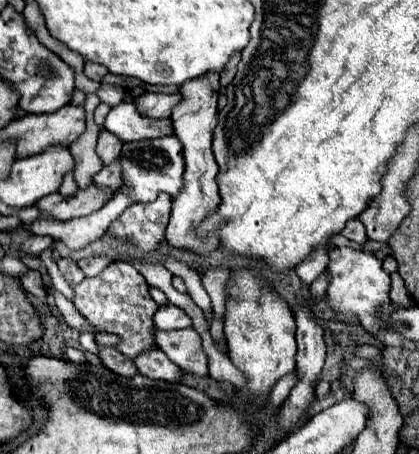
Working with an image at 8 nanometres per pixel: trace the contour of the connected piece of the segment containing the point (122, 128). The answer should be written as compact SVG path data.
M120 102L108 112L106 130L116 134L124 142L140 142L140 140L164 138L174 134L170 118L162 118L162 120L146 118L136 112L134 104L128 102Z

